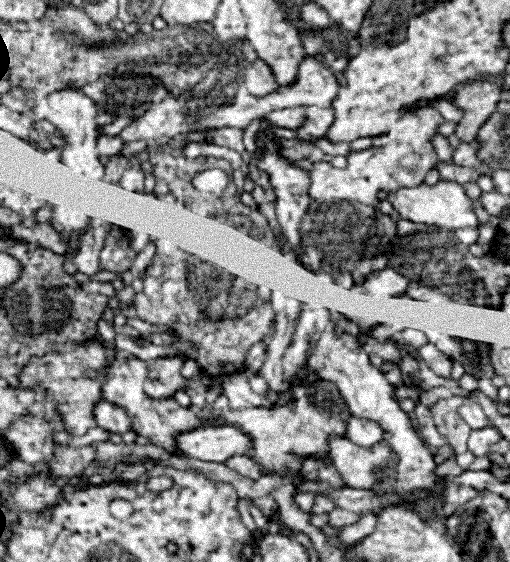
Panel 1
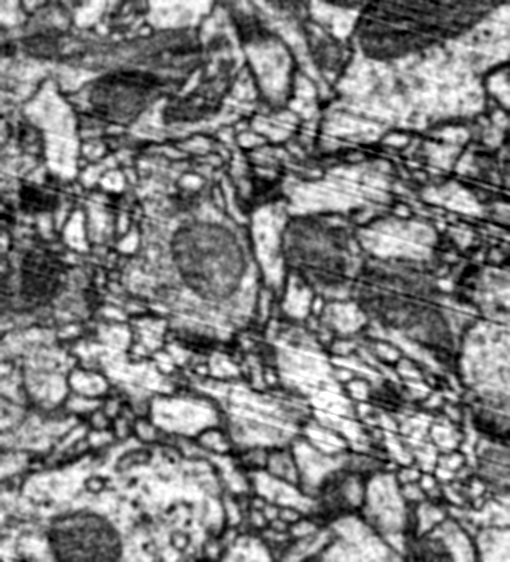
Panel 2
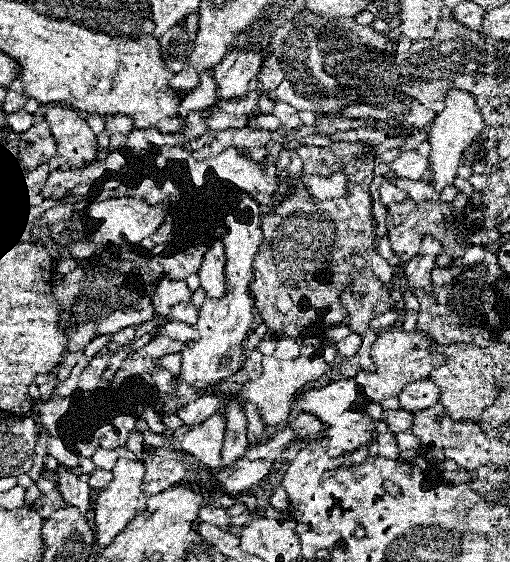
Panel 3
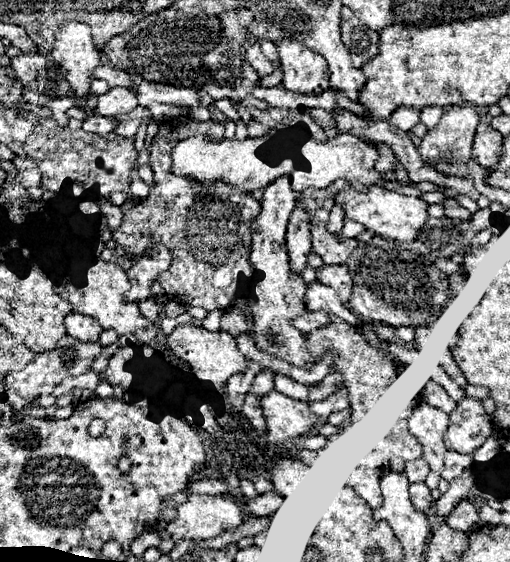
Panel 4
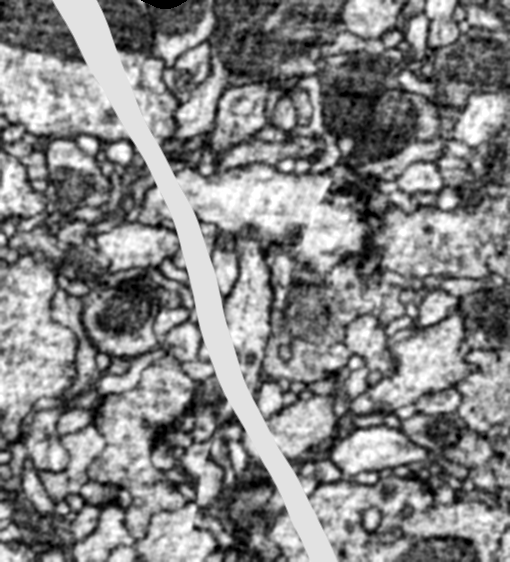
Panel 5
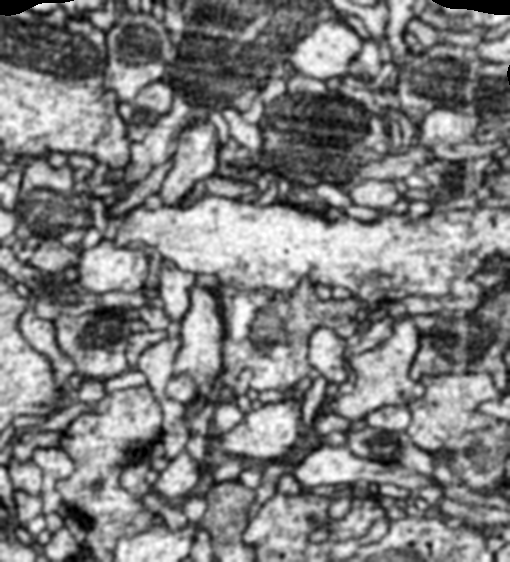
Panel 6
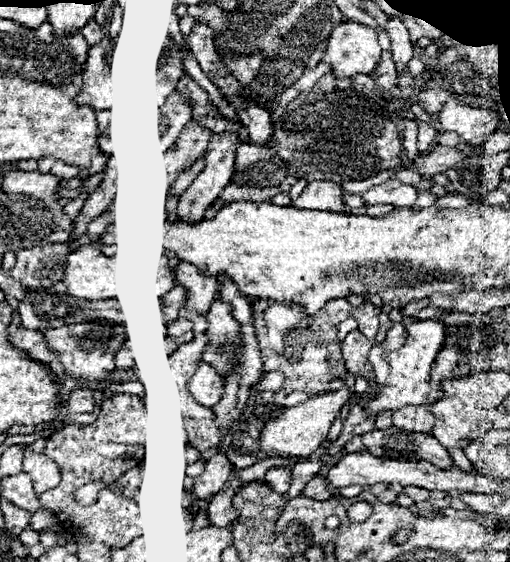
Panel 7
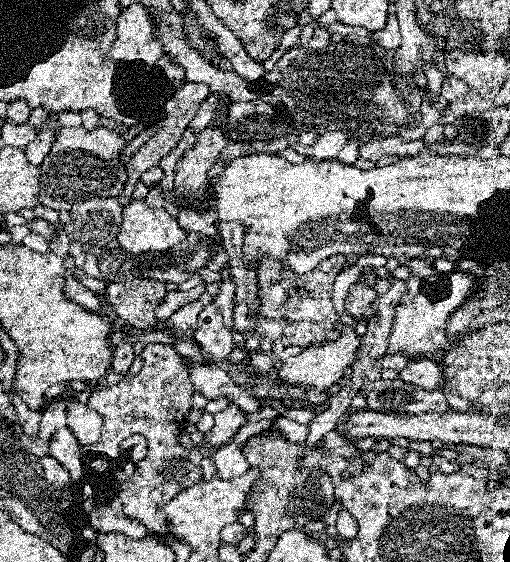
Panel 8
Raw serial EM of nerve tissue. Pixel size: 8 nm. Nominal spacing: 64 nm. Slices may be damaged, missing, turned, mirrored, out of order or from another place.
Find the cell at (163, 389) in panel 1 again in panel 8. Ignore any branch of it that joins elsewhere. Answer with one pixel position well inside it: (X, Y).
(358, 299)

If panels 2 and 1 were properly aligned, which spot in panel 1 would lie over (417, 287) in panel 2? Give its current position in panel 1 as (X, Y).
(448, 251)

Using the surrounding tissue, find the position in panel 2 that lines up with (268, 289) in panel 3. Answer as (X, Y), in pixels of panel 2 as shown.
(244, 305)

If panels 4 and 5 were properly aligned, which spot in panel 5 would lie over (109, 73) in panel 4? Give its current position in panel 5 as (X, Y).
(437, 150)

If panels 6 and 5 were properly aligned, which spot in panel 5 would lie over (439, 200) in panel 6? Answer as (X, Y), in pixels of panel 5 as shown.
(480, 181)

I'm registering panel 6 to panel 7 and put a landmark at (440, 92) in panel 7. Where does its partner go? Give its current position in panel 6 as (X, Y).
(424, 93)

